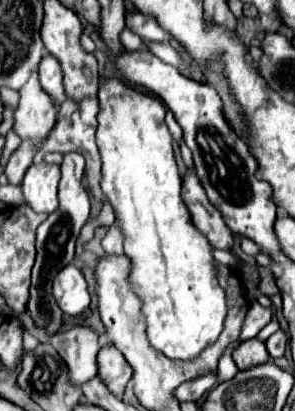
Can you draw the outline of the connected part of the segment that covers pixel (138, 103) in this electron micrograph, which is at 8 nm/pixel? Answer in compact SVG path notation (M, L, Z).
M101 77L97 97L97 145L103 159L101 189L107 195L107 201L115 207L115 215L125 233L125 255L133 263L129 277L135 293L143 299L149 343L171 359L193 359L223 331L227 303L225 291L217 283L213 267L215 259L211 257L213 247L207 237L195 229L181 199L181 177L173 155L171 133L165 123L167 109L161 99L129 87L119 77Z

